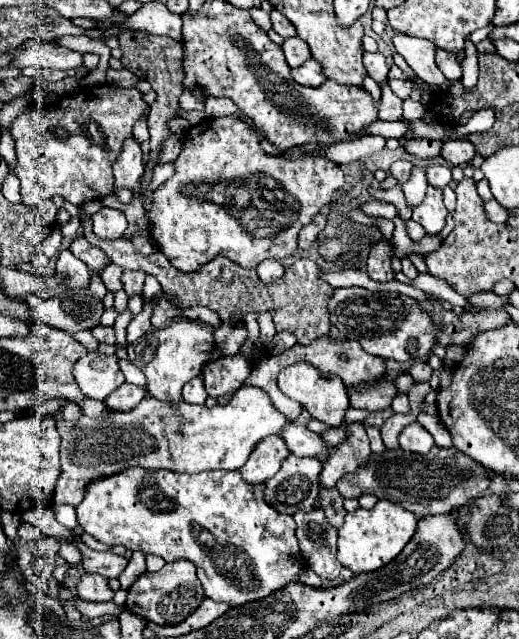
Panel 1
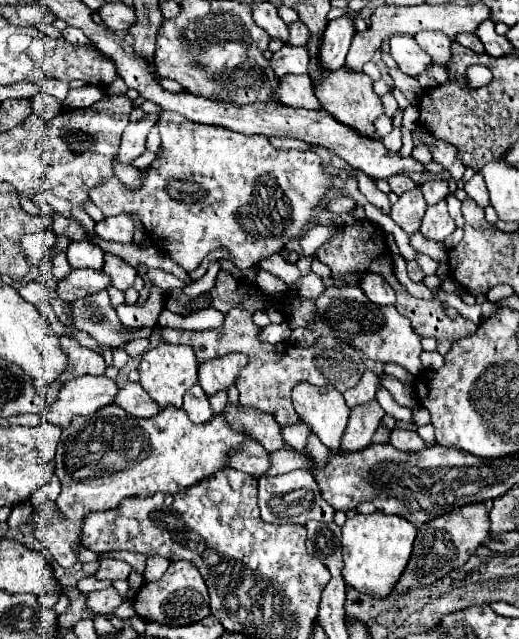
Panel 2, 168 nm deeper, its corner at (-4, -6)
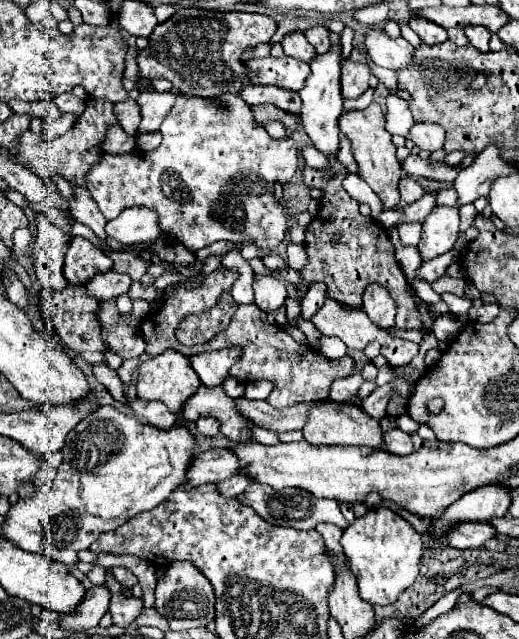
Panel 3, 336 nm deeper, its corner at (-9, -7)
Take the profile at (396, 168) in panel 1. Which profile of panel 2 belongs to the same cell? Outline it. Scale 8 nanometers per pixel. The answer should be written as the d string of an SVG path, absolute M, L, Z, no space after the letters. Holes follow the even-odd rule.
M395 174L389 178L389 186L395 194L403 194L415 186L415 182L407 174Z

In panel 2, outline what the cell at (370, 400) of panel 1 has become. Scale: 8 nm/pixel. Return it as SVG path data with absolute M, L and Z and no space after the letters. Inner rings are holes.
M365 372L363 374L363 380L357 384L357 388L351 388L347 390L343 396L345 396L345 402L349 408L353 406L359 406L359 404L369 404L377 398L377 390L381 388L381 378L373 372Z

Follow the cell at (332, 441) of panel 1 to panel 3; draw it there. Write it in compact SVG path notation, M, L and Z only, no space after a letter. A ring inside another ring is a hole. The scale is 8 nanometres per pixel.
M238 473L236 477L230 477L230 479L226 479L226 481L216 483L216 487L218 487L218 491L220 491L224 497L236 497L236 495L240 495L250 483L252 483L252 479L250 479L248 475Z

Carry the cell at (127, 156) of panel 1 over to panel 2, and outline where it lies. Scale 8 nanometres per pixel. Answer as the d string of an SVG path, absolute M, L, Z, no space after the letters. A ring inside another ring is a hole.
M147 114L141 122L129 124L121 138L121 148L117 154L117 162L133 164L145 152L145 136L149 128L157 122L157 114Z

